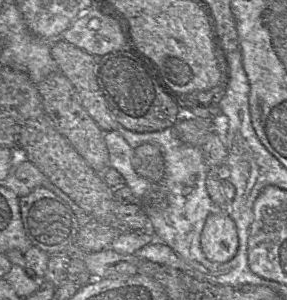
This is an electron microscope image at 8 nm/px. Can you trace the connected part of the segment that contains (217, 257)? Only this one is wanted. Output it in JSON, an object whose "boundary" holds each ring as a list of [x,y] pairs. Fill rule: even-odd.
{"boundary":[[[226,213],[210,214],[201,233],[201,249],[215,263],[225,263],[235,257],[239,247],[236,225]]]}

